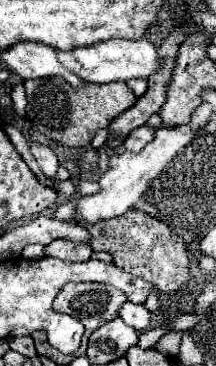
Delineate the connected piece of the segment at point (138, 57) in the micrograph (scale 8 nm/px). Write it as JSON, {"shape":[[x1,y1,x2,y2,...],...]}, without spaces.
{"shape":[[104,40,90,46,80,46,72,50,56,50,60,64,80,76,84,82,92,84,106,84,116,80,130,80,130,78,148,78,152,72,160,70,158,62,158,48,150,40]]}

